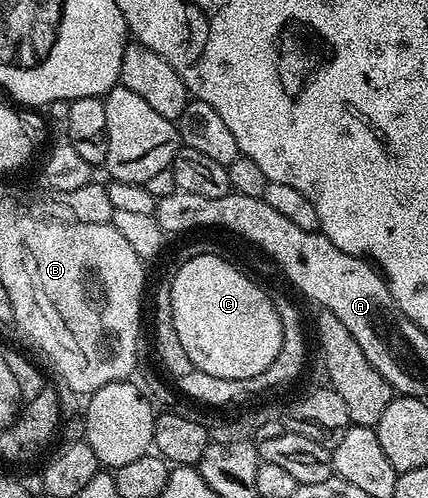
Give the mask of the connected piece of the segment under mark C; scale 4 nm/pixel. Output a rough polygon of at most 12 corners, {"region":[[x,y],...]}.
{"region":[[219,255],[169,284],[194,370],[249,378],[283,326],[271,296]]}

